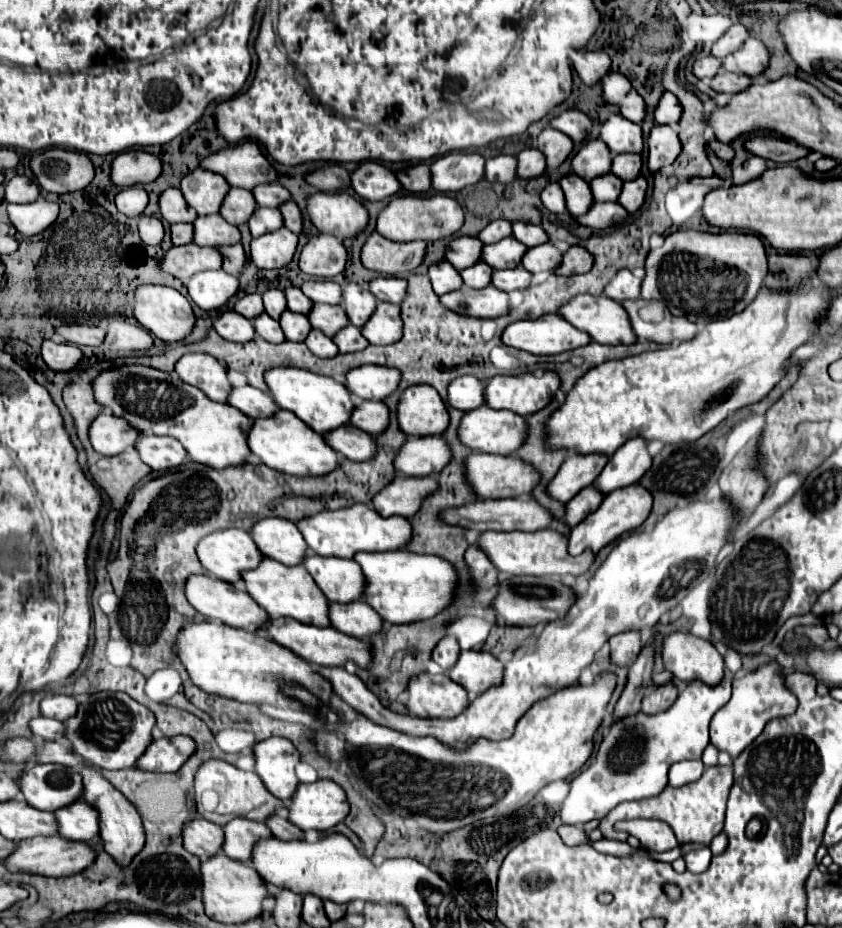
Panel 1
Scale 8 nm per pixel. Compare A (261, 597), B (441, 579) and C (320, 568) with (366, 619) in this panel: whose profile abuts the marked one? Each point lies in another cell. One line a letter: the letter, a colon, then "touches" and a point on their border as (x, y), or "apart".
A: touches (327, 614)
B: touches (373, 610)
C: touches (345, 603)

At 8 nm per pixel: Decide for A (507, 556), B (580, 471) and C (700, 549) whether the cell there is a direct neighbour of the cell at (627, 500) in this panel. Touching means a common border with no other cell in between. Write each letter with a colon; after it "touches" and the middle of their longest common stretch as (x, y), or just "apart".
A: touches (577, 555)
B: apart
C: touches (626, 534)

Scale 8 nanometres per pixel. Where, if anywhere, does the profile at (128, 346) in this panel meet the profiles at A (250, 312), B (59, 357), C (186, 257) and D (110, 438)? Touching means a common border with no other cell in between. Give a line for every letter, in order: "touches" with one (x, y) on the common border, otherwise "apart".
A: apart
B: apart
C: apart
D: apart

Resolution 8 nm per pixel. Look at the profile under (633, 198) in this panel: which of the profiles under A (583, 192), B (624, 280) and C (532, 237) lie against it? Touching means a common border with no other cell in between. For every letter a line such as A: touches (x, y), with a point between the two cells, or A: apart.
A: apart
B: apart
C: apart

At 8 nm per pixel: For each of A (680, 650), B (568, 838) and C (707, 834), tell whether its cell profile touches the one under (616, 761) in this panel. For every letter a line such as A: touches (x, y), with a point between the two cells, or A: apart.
A: touches (704, 681)
B: touches (572, 825)
C: touches (632, 800)

